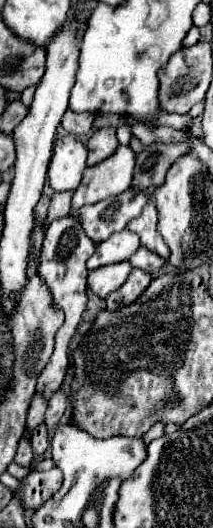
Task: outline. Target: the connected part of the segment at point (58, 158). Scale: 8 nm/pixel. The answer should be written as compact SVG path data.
M65 135L53 145L53 159L49 163L49 185L53 191L73 191L81 183L87 159L85 145L73 135Z

